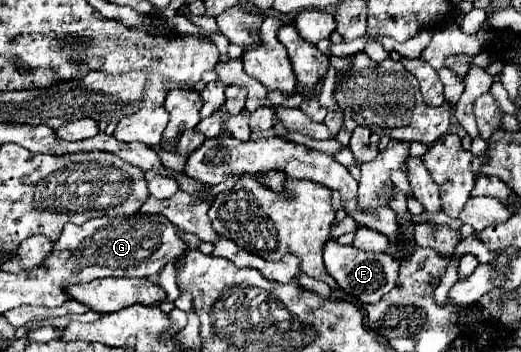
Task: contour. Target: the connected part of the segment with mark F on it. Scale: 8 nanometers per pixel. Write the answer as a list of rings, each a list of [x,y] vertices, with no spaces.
[[[329,239],[323,247],[323,259],[325,259],[327,273],[339,283],[339,287],[351,297],[359,299],[361,303],[377,303],[389,289],[395,287],[399,261],[387,253],[381,253],[381,255],[367,253],[355,247],[339,245],[335,239]]]

